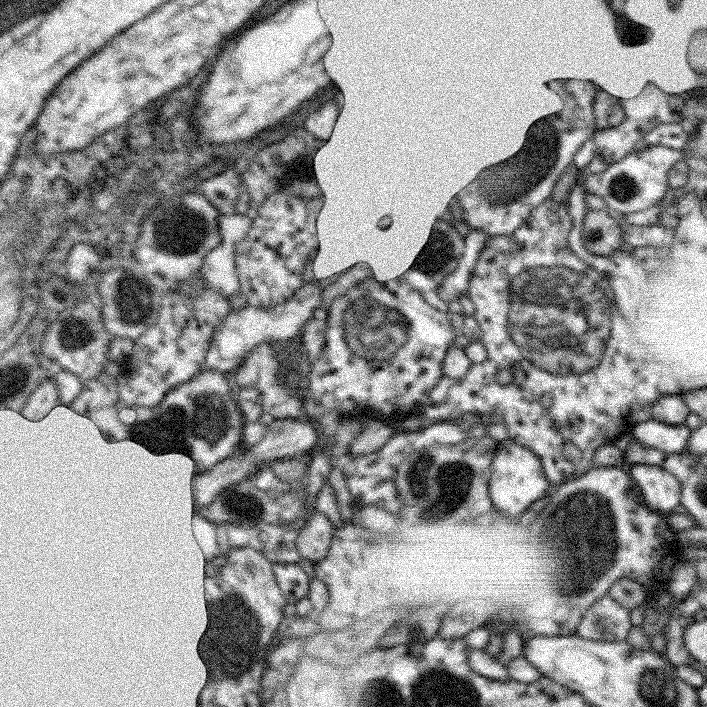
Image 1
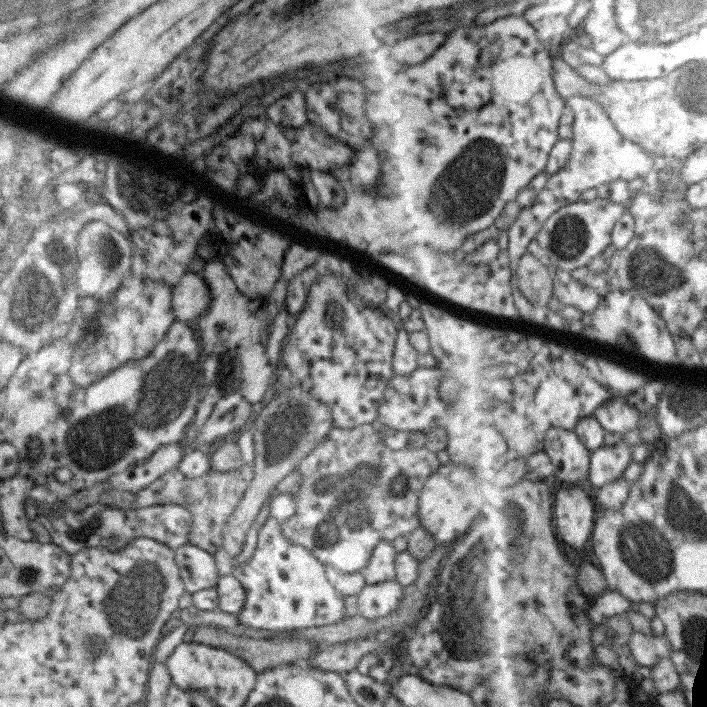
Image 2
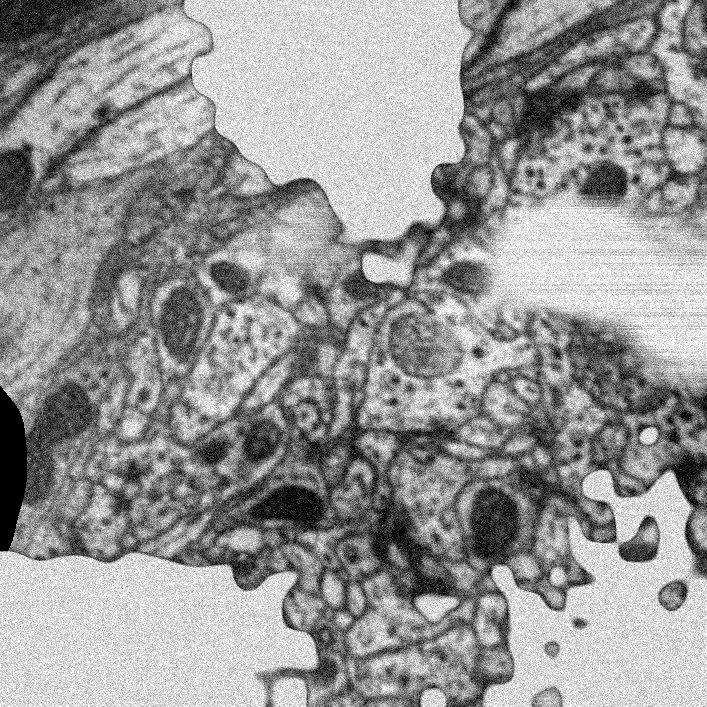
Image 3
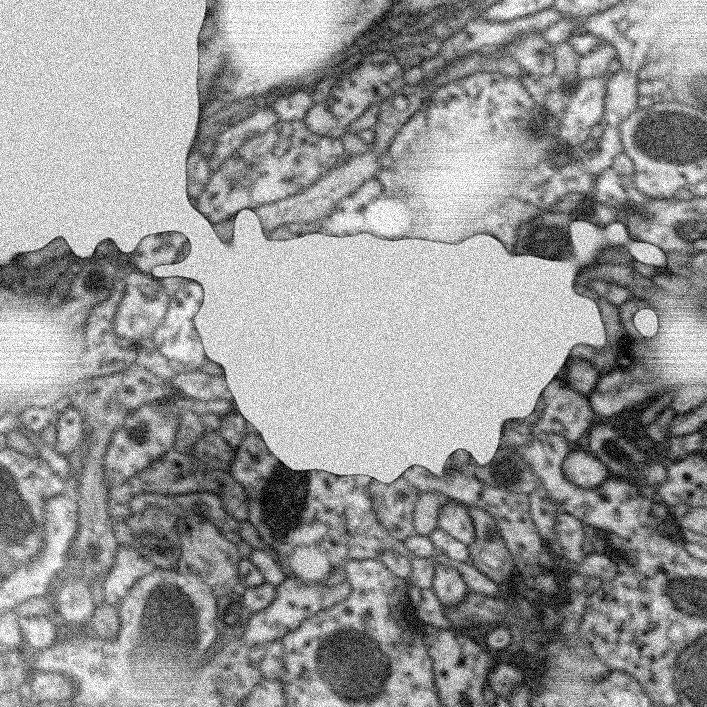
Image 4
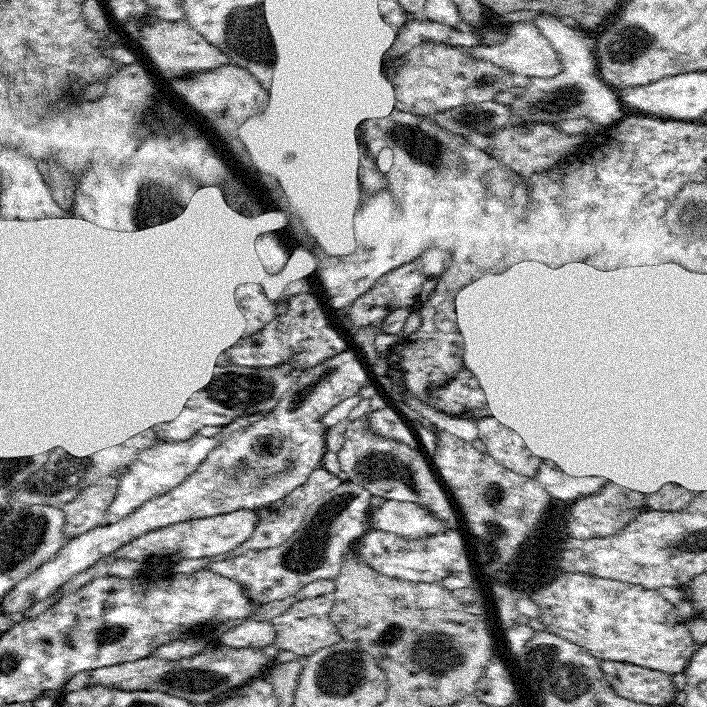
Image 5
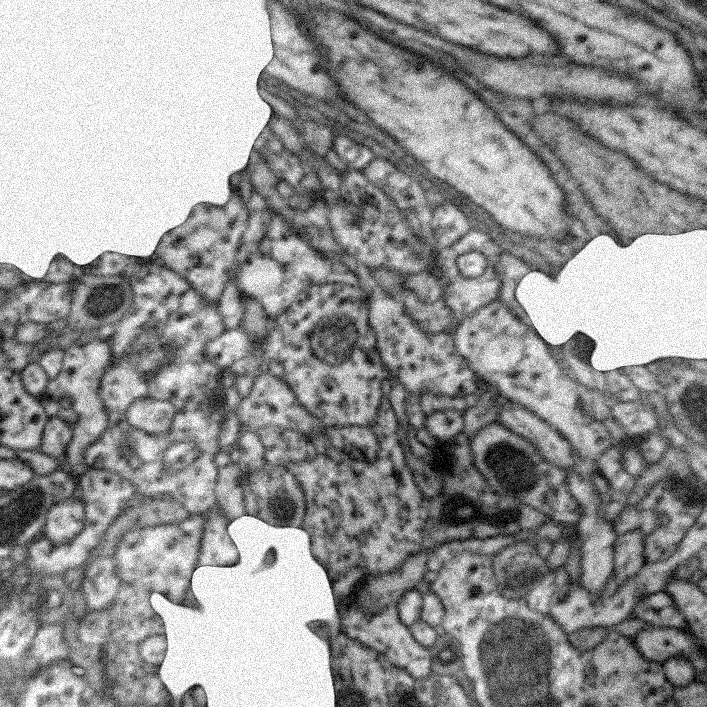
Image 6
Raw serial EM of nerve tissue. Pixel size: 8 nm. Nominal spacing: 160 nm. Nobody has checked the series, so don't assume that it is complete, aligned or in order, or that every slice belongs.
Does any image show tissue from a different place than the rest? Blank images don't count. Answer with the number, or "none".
5

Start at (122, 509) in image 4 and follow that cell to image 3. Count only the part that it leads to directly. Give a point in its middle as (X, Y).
(295, 495)

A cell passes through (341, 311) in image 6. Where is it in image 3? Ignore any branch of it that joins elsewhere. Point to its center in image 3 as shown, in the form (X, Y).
(433, 356)

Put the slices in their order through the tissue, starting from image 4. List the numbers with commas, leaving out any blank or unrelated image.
4, 6, 3, 1, 2

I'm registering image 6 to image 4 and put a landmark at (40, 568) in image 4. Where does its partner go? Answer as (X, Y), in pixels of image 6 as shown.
(642, 593)

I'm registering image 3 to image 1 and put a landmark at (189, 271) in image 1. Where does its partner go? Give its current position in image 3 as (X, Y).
(252, 280)

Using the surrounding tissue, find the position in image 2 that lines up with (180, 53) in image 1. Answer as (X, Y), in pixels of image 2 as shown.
(153, 50)

